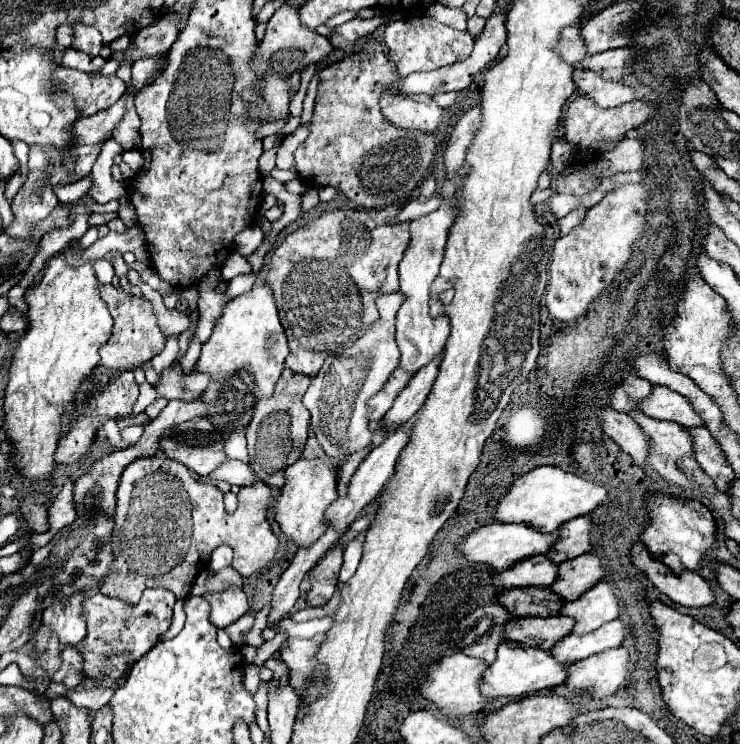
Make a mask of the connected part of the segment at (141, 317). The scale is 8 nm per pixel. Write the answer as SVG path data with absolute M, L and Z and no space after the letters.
M101 285L99 291L103 295L103 301L109 307L109 313L113 315L115 325L113 325L113 331L111 331L111 341L117 345L117 355L109 355L109 341L99 349L101 365L105 365L109 369L127 371L127 369L141 367L153 355L163 351L165 335L161 333L159 323L157 323L157 315L153 313L153 307L151 307L151 303L147 299L131 296L123 289L116 289L113 285Z

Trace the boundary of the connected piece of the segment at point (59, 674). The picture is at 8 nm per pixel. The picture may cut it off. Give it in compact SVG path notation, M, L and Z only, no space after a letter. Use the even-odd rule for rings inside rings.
M79 645L65 647L61 651L61 667L51 675L51 679L63 683L67 689L75 689L77 685L83 683L81 665L83 665L83 657L79 653Z

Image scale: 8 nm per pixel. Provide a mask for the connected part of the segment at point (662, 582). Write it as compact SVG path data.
M639 543L633 547L631 555L633 565L641 569L649 577L649 581L675 603L683 607L709 607L717 603L715 591L701 575L687 571L681 577L677 577L671 571L671 567L667 567L659 557L647 553L647 549Z

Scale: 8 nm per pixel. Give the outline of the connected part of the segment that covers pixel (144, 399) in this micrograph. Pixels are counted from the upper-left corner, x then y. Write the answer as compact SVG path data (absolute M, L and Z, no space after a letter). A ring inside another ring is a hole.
M146 381L143 384L141 384L140 394L136 404L134 405L133 413L131 413L131 417L135 417L135 415L138 415L144 412L145 408L154 402L155 397L158 397L158 396L154 385Z

